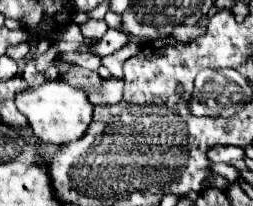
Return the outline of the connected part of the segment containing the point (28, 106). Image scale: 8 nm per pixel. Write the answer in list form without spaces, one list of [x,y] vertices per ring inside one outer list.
[[[46,82],[42,86],[18,92],[16,106],[28,118],[34,136],[54,146],[64,146],[74,140],[80,140],[86,134],[94,112],[94,104],[88,100],[86,92],[82,92],[80,88],[68,88],[66,84],[60,82]]]

